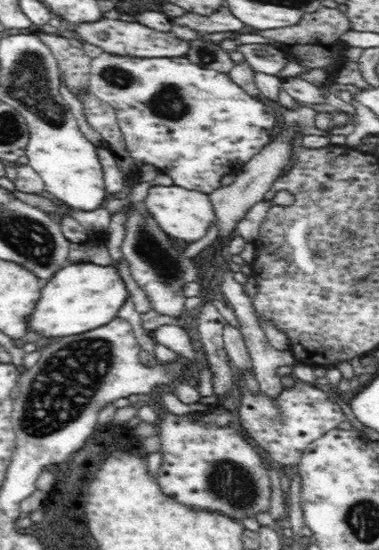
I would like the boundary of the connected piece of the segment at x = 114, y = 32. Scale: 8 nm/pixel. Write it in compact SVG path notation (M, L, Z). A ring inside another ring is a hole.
M101 18L95 23L79 23L77 26L63 28L66 31L74 31L73 39L77 43L85 41L101 47L104 52L111 52L113 55L133 56L136 58L161 58L161 57L183 57L189 51L189 42L175 36L173 32L153 31L142 23L125 23L123 19Z

